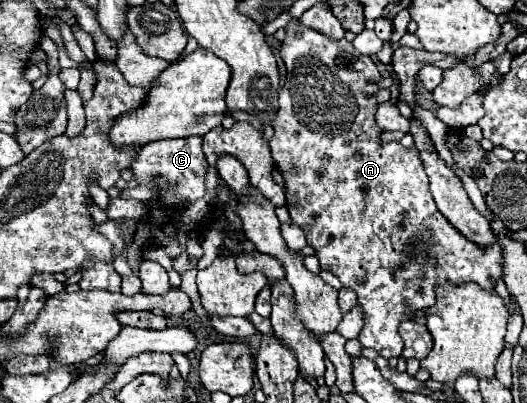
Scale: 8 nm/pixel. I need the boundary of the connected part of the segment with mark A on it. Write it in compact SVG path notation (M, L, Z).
M291 18L291 22L285 26L285 32L287 32L287 36L285 36L285 40L281 44L281 52L279 54L283 58L285 66L287 66L287 80L285 80L285 86L281 88L281 92L279 92L279 110L277 110L277 116L273 120L275 134L273 134L271 142L269 142L275 166L277 166L277 170L283 176L283 190L285 190L285 200L287 200L285 206L289 210L291 220L305 232L307 244L315 250L315 256L319 258L321 268L331 272L331 274L335 274L345 288L355 290L359 306L365 312L365 326L363 326L363 330L359 334L361 346L375 348L387 360L389 358L399 358L401 352L403 352L403 338L399 336L399 324L409 320L409 312L417 312L421 308L427 308L427 306L435 304L435 286L437 284L443 284L443 282L453 282L453 284L477 282L483 288L495 288L495 282L501 280L501 272L503 272L501 246L495 242L495 244L491 244L487 248L479 248L477 244L465 240L459 232L455 232L455 228L449 224L449 220L445 220L445 216L441 216L441 212L437 212L437 206L433 204L433 196L429 196L429 178L425 176L425 170L423 170L423 164L421 164L417 148L409 150L409 148L401 146L399 142L383 144L379 140L383 130L377 128L377 122L375 122L375 112L377 112L375 94L379 90L377 82L379 82L381 74L379 74L375 62L369 56L359 54L353 48L353 44L347 42L345 38L333 40L329 36L321 36L321 32L317 32L313 28L301 26L301 22L297 18Z

